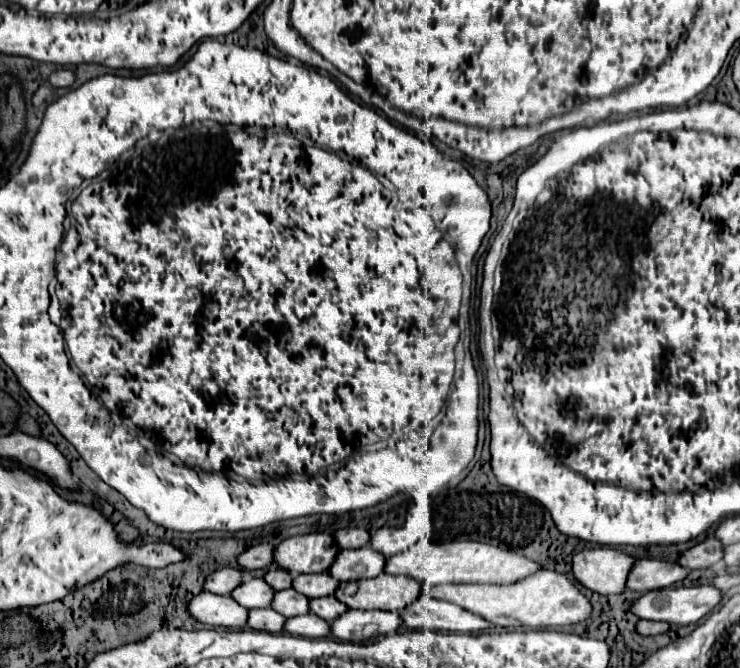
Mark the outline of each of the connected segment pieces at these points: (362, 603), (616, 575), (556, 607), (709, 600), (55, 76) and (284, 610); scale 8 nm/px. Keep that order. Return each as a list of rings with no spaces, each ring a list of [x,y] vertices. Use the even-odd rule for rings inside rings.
[[[379,574],[371,580],[359,580],[355,586],[357,590],[353,594],[345,594],[345,584],[339,584],[333,596],[347,608],[393,612],[403,610],[421,594],[421,584],[417,580],[389,574]]]
[[[613,548],[583,550],[573,556],[573,576],[597,594],[621,594],[635,558]]]
[[[539,570],[523,580],[517,580],[515,584],[503,584],[503,586],[499,584],[441,584],[441,586],[429,588],[427,584],[423,584],[423,594],[453,602],[499,628],[513,628],[513,630],[575,624],[589,618],[591,614],[589,600],[575,588],[573,580],[565,574],[551,572],[551,570]]]
[[[705,584],[705,586],[693,586],[693,588],[663,588],[663,590],[651,590],[637,598],[631,604],[631,612],[637,618],[645,620],[657,620],[657,622],[667,622],[667,624],[677,624],[677,626],[687,626],[699,622],[703,616],[707,616],[717,604],[721,602],[721,590]]]
[[[55,70],[49,76],[49,86],[53,86],[53,88],[67,88],[67,86],[73,84],[73,80],[75,80],[73,72],[69,72],[69,70]]]
[[[293,588],[287,590],[279,590],[275,592],[275,600],[271,600],[271,608],[279,614],[283,614],[285,618],[291,616],[299,616],[299,614],[307,614],[309,612],[309,600],[295,592]]]

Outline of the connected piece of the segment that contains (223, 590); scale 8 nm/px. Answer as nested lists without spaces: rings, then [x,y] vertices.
[[[221,568],[205,578],[203,590],[215,594],[231,594],[233,588],[241,584],[241,572],[237,568]]]

